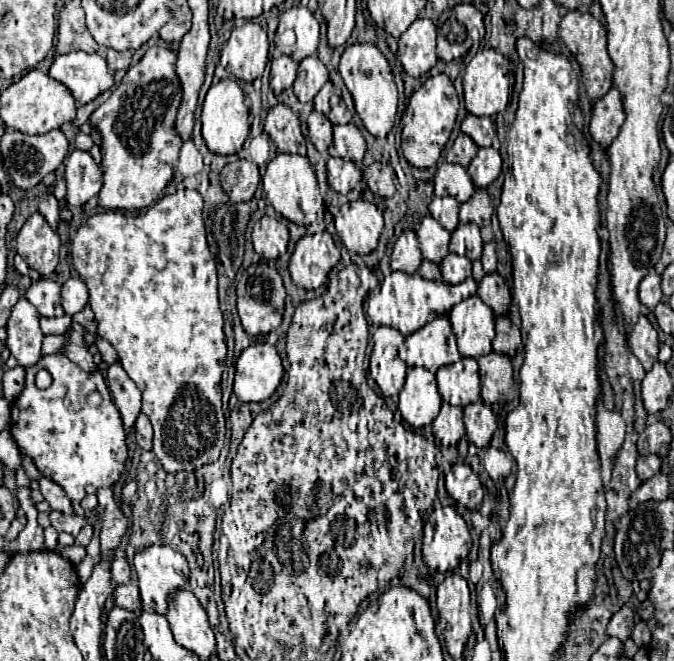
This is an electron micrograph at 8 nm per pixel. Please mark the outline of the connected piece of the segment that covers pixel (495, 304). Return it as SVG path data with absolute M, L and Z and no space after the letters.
M486 273L480 281L478 281L478 297L492 307L492 311L496 315L504 315L508 313L510 307L510 289L504 283L504 279L498 273Z

